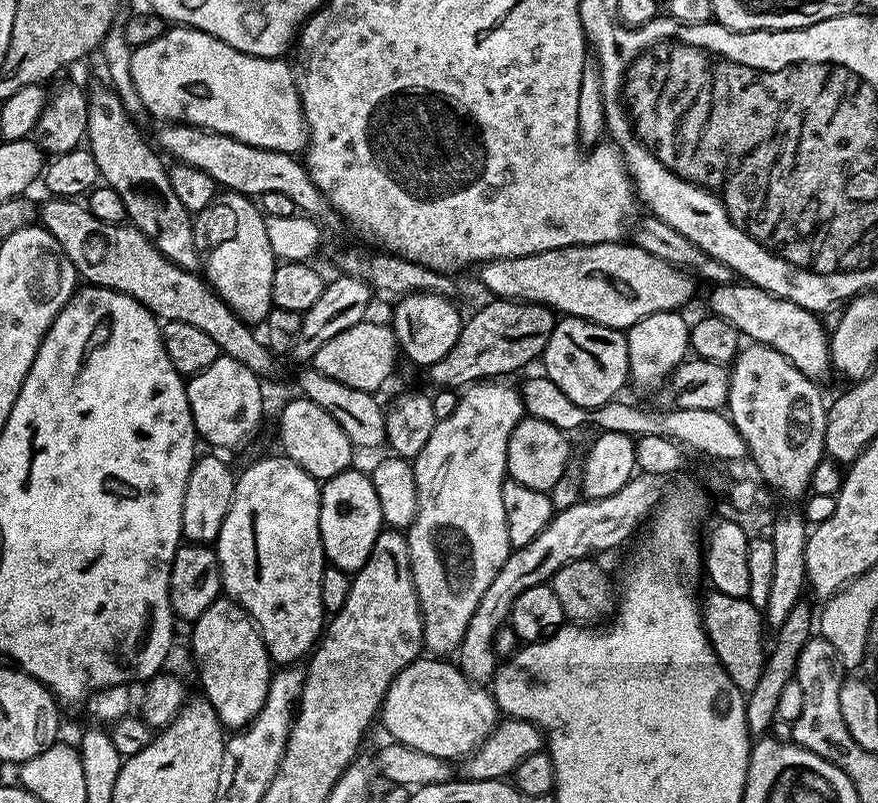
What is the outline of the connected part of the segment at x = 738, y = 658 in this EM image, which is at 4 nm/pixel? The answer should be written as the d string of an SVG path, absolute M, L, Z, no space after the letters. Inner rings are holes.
M715 590L709 593L702 600L702 627L708 636L712 652L736 687L745 694L750 693L754 686L758 686L758 678L766 667L766 626L762 621L761 609L755 608L747 598L730 598L730 594Z

